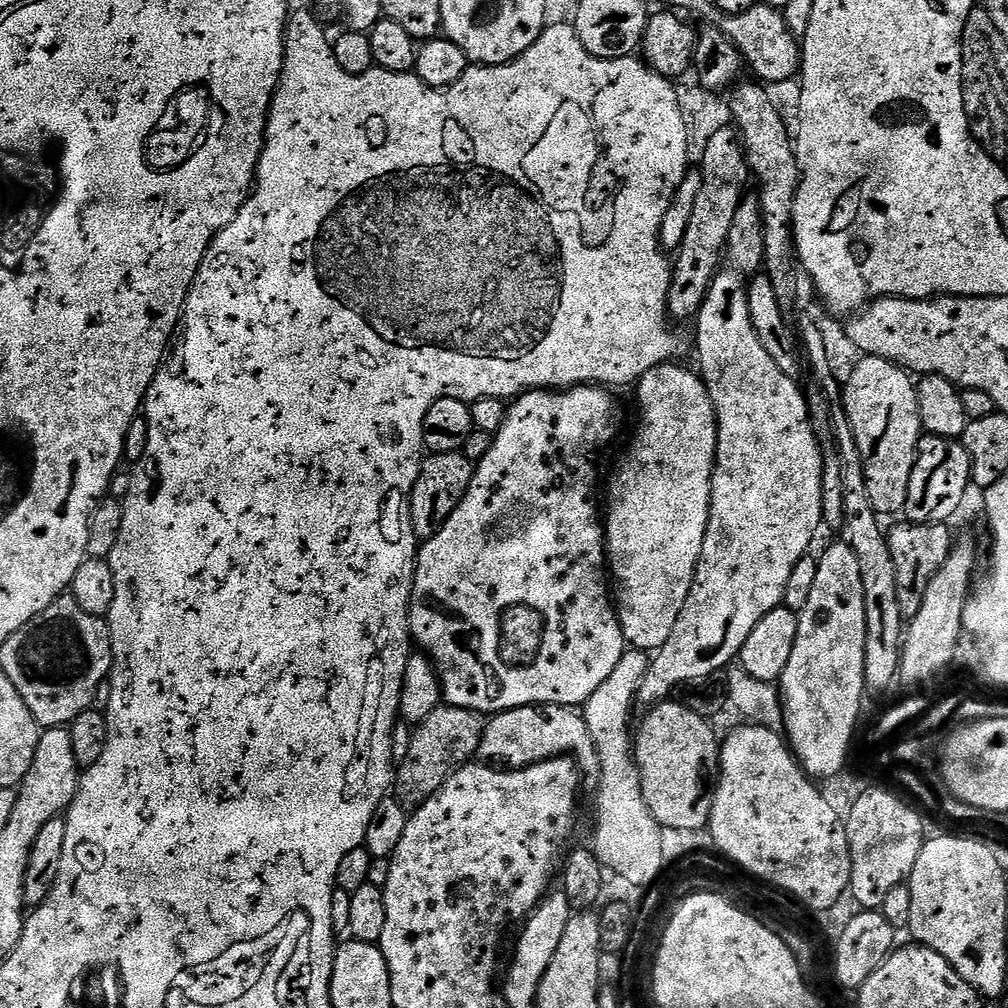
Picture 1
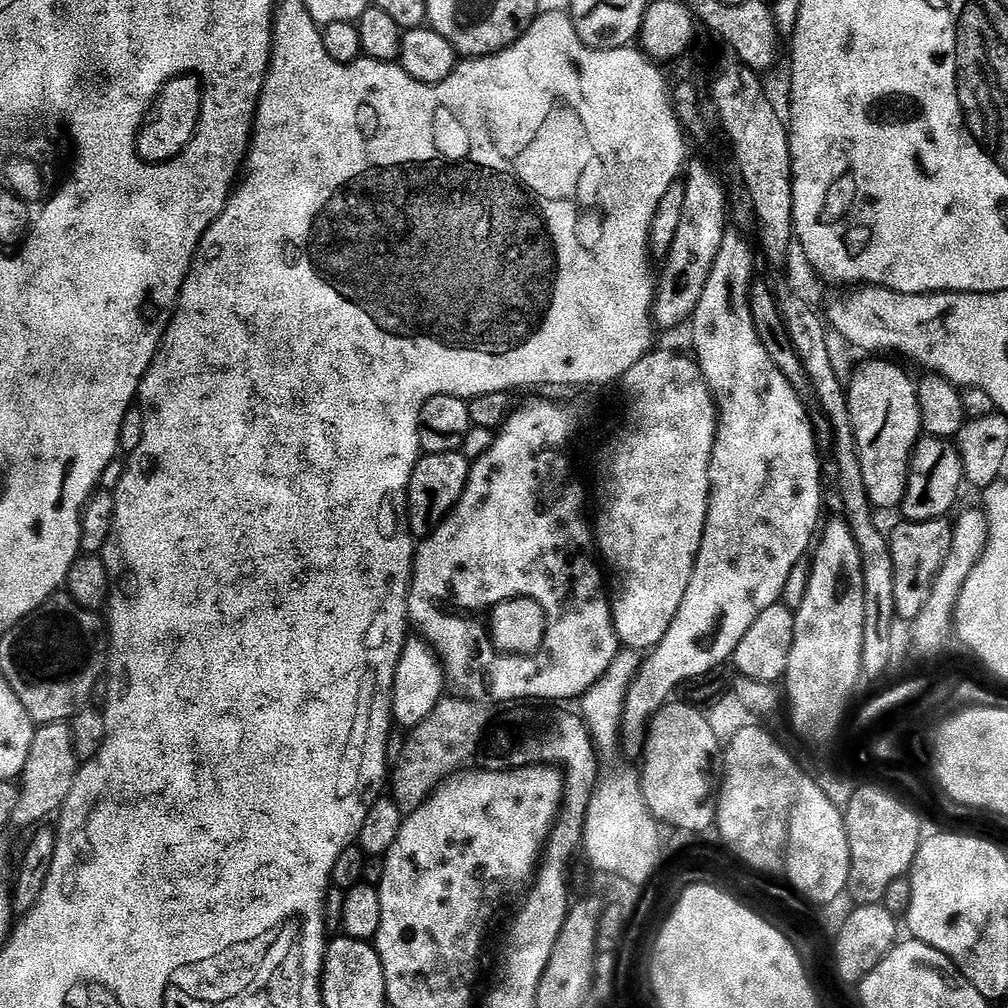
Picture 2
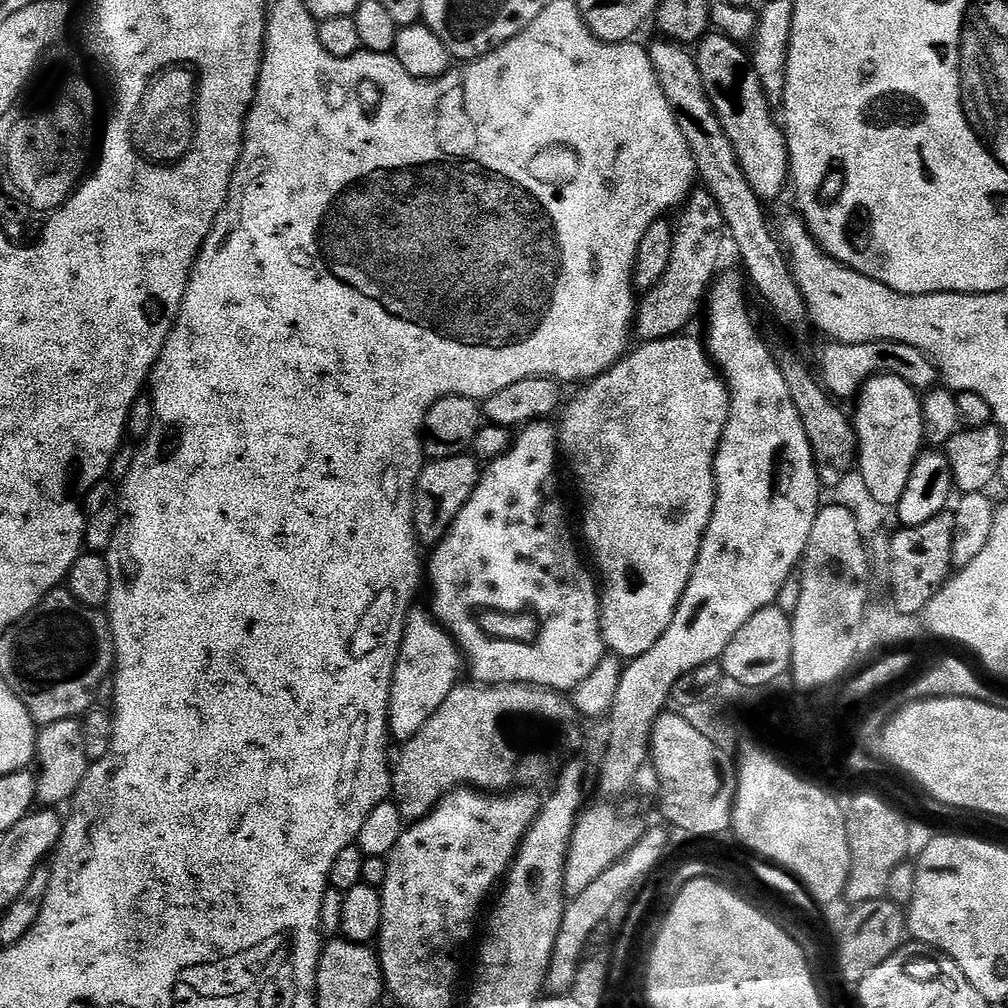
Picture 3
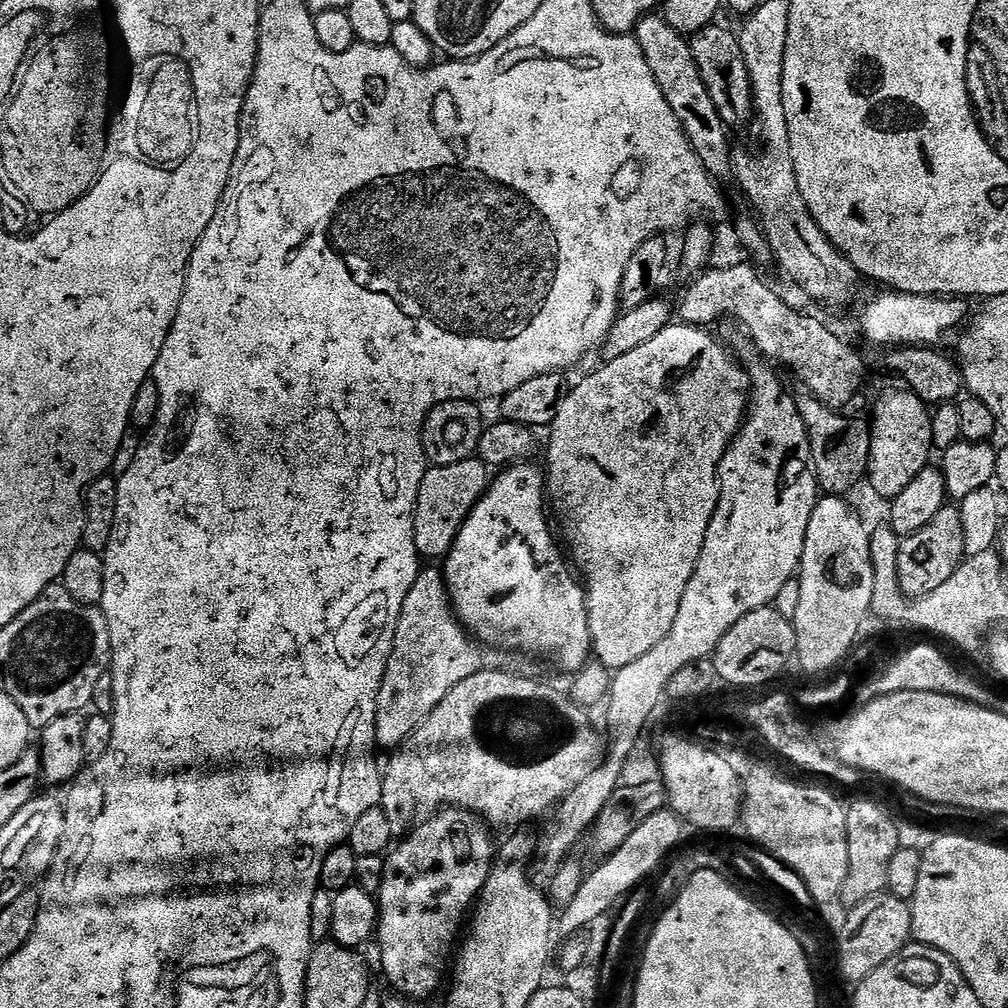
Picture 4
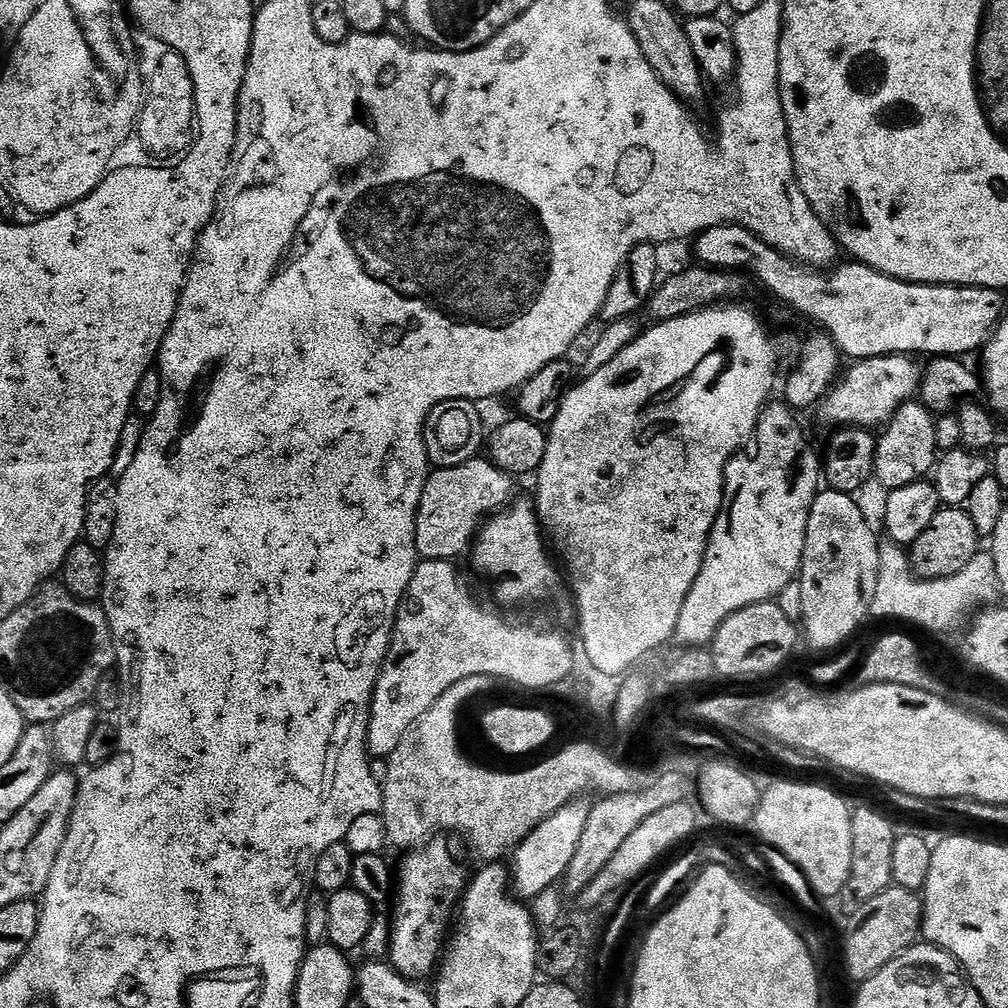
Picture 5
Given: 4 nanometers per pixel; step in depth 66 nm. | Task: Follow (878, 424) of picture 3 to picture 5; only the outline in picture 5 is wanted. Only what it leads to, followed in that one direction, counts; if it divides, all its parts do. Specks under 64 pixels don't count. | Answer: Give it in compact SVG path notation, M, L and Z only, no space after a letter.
M919 402L903 404L879 433L876 442L875 479L877 481L880 479L888 490L910 486L916 480L925 479L933 471L938 459L938 449L934 442L935 429L933 413L923 404Z

